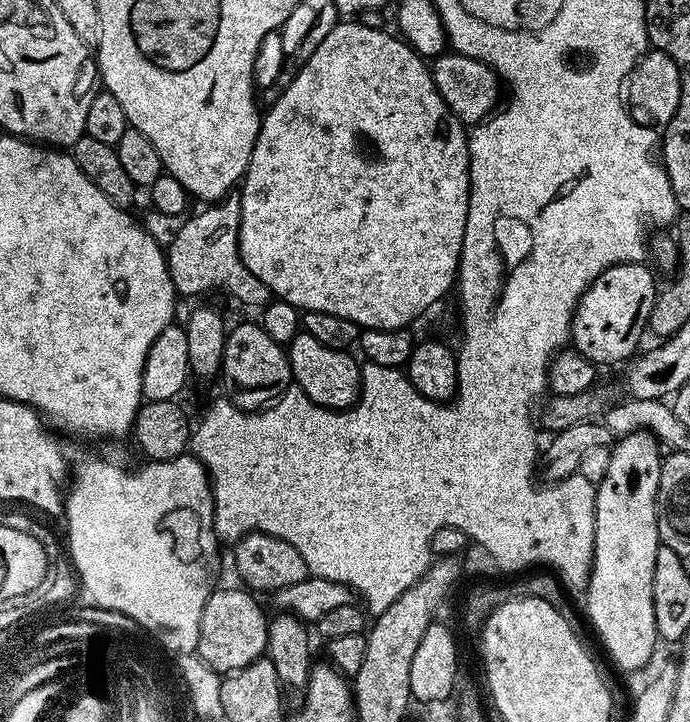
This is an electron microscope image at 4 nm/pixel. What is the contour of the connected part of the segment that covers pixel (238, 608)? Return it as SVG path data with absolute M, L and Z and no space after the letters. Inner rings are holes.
M217 587L202 610L198 655L219 674L242 670L250 662L261 659L268 650L269 617L264 616L259 602L252 597L255 595L240 588Z

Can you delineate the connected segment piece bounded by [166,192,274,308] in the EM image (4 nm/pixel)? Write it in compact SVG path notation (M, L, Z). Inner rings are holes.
M231 192L198 214L187 217L174 242L166 248L168 273L179 295L196 296L214 288L231 292L246 306L263 308L274 297L260 278L250 274L240 259L241 198Z

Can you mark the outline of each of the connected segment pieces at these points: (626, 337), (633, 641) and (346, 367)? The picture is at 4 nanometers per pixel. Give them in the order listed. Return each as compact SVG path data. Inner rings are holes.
M644 262L615 264L607 268L580 296L572 316L570 340L593 364L603 366L616 364L619 360L627 361L641 347L640 339L646 336L648 315L658 295L658 283L651 271L653 269Z
M648 431L621 435L611 445L610 466L596 490L596 537L592 573L588 579L588 620L600 635L608 656L625 673L641 668L658 645L654 622L654 558L661 548L656 521L656 495L660 485L661 459L657 439Z
M303 330L287 345L286 351L295 387L303 390L315 404L321 404L323 408L341 409L351 408L359 400L361 365L356 364L357 357L352 357L351 351L324 346L318 338Z

